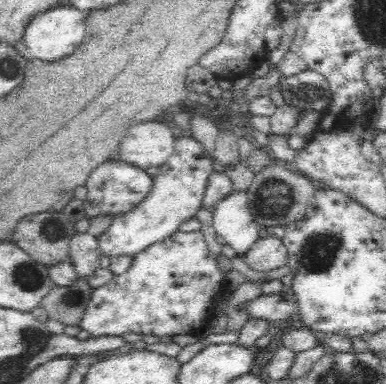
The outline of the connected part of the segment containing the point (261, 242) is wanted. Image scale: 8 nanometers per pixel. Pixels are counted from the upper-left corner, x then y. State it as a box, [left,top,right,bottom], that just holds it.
[245,236,289,274]

